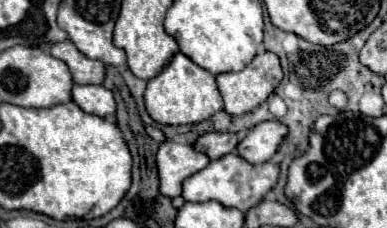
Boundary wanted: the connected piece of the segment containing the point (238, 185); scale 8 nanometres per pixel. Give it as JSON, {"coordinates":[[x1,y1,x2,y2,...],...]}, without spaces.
{"coordinates":[[227,154,221,156,219,160,211,160,203,170,195,172,187,180,183,180,183,192,181,196,187,202,207,202,207,200,217,200,223,206,237,208,241,212,247,212,251,206,263,200,263,196,277,184,279,176,279,164,275,162,265,162,259,166,253,166,239,158,237,154]]}

